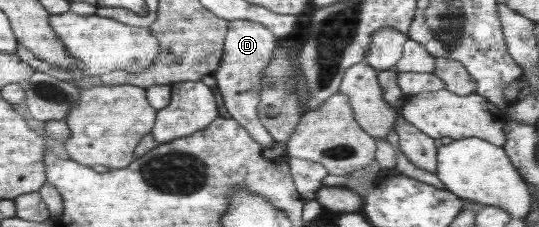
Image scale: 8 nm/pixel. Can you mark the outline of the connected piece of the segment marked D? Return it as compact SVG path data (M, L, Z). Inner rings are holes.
M249 19L228 21L223 58L214 76L229 114L263 147L272 146L275 142L257 116L257 105L261 98L261 77L265 73L263 69L267 69L277 42L278 39L269 26Z

